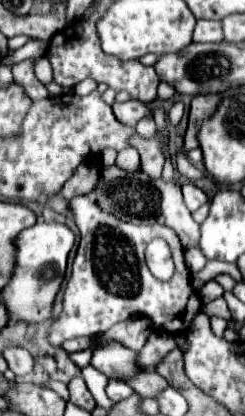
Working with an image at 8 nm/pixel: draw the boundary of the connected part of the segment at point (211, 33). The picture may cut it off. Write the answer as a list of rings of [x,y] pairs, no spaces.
[[[198,20],[194,30],[194,42],[222,42],[222,24],[214,20]]]

